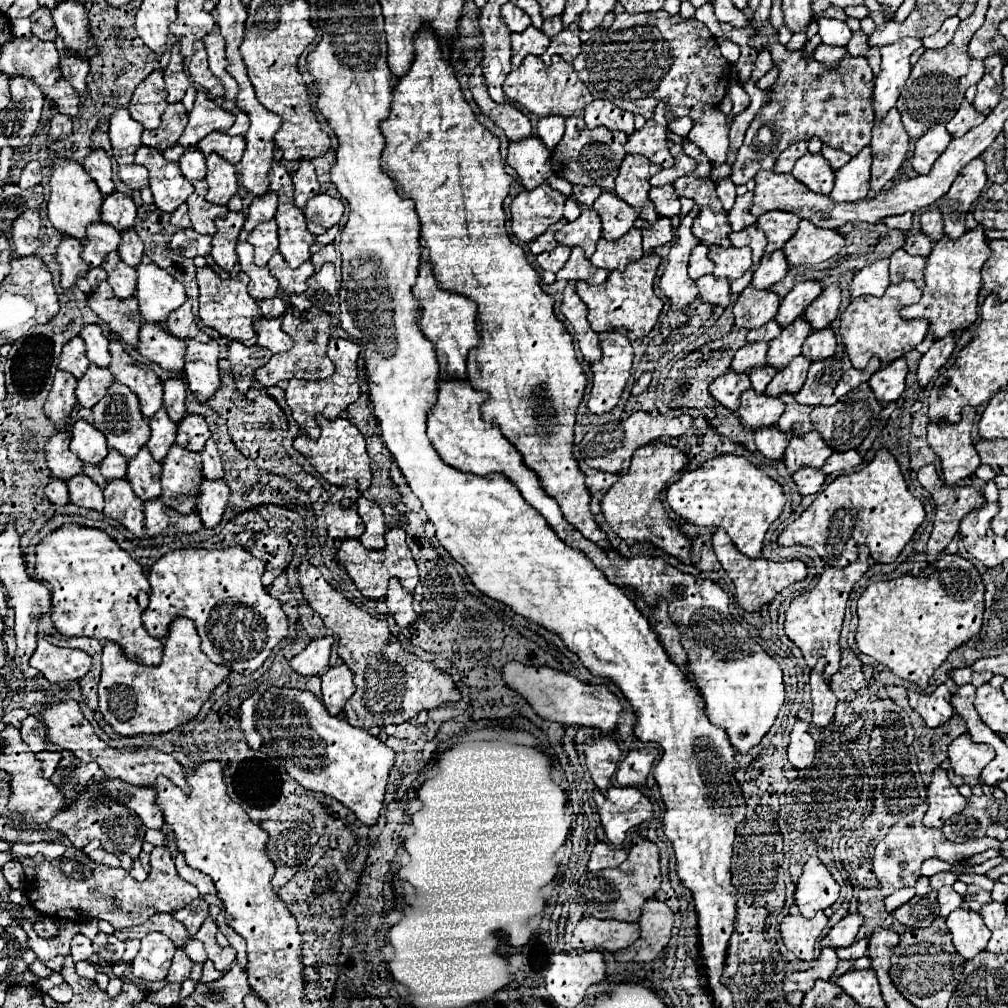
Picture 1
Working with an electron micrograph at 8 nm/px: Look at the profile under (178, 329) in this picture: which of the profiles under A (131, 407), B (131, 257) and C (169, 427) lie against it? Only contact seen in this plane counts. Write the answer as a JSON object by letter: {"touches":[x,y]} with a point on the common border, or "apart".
{"A":"apart","B":"apart","C":"apart"}

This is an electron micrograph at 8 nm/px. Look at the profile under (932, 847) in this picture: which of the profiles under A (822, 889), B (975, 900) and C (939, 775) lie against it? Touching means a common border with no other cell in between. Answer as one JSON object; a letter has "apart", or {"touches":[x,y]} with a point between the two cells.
{"A":"apart","B":"apart","C":{"touches":[930,826]}}

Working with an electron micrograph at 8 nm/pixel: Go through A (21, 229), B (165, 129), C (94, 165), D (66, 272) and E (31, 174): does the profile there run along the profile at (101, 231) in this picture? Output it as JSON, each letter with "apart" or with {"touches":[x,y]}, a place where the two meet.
{"A":"apart","B":"apart","C":"apart","D":{"touches":[81,255]},"E":"apart"}

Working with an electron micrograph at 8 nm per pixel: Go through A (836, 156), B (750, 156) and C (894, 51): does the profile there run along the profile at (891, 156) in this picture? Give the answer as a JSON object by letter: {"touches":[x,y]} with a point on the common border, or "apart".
{"A":"apart","B":{"touches":[870,132]},"C":{"touches":[885,114]}}

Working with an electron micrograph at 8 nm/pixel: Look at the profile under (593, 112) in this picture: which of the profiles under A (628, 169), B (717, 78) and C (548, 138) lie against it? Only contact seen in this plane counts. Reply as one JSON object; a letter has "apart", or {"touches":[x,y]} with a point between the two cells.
{"A":"apart","B":{"touches":[615,104]},"C":"apart"}

